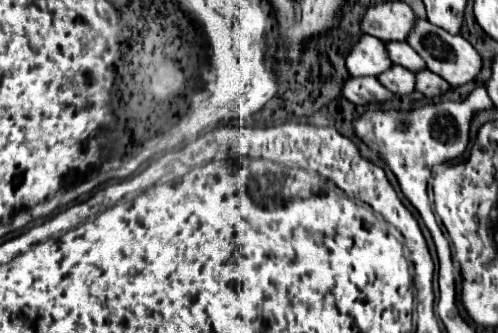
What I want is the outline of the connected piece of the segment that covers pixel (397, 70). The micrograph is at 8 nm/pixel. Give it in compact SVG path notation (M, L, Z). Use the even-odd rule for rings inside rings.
M396 64L388 72L384 72L384 76L380 76L378 80L382 86L386 86L392 94L398 94L398 96L412 94L416 88L416 76Z

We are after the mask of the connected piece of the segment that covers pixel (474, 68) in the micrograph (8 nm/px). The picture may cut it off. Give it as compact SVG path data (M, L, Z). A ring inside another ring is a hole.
M428 20L416 22L416 28L412 30L408 44L424 58L430 72L442 76L454 88L472 82L482 70L482 58L480 58L478 50L468 40L464 40L462 36L452 36L452 34L444 32L442 28L436 28L434 24L430 24Z

